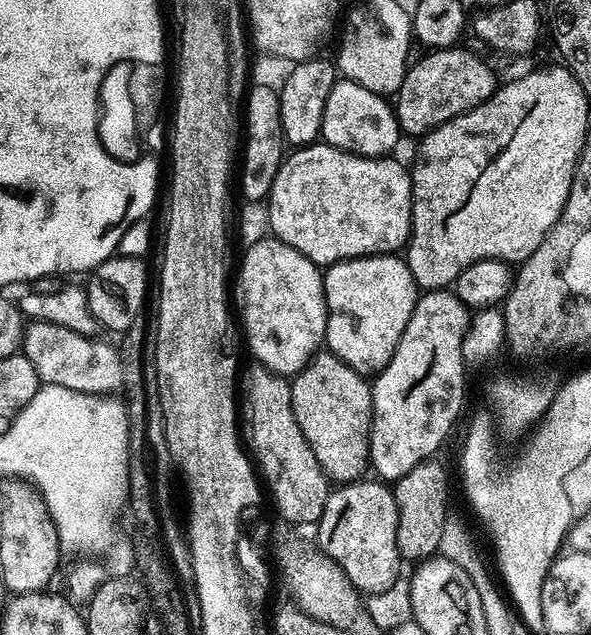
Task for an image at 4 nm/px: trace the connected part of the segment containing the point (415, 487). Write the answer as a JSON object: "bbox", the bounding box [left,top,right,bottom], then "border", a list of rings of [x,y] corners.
{"bbox":[393,460,450,559],"border":[[[425,460],[416,464],[414,468],[404,477],[397,479],[393,483],[394,499],[398,509],[398,527],[396,528],[396,544],[398,553],[403,559],[410,558],[413,554],[418,554],[421,550],[426,552],[437,551],[440,544],[440,532],[444,528],[448,517],[446,511],[446,501],[450,498],[450,482],[446,479],[446,470],[438,463],[438,460]]]}

